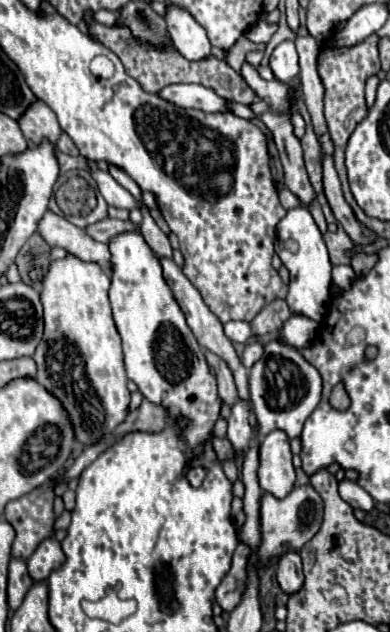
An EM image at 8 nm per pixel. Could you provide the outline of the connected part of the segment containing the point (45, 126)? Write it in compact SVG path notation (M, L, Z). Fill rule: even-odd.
M36 101L22 115L18 125L20 125L20 129L22 129L22 133L24 133L24 137L26 137L26 141L30 145L38 145L42 141L50 141L54 145L54 149L58 149L56 143L58 143L58 135L62 135L62 129L60 129L60 125L56 121L54 111L46 103Z

